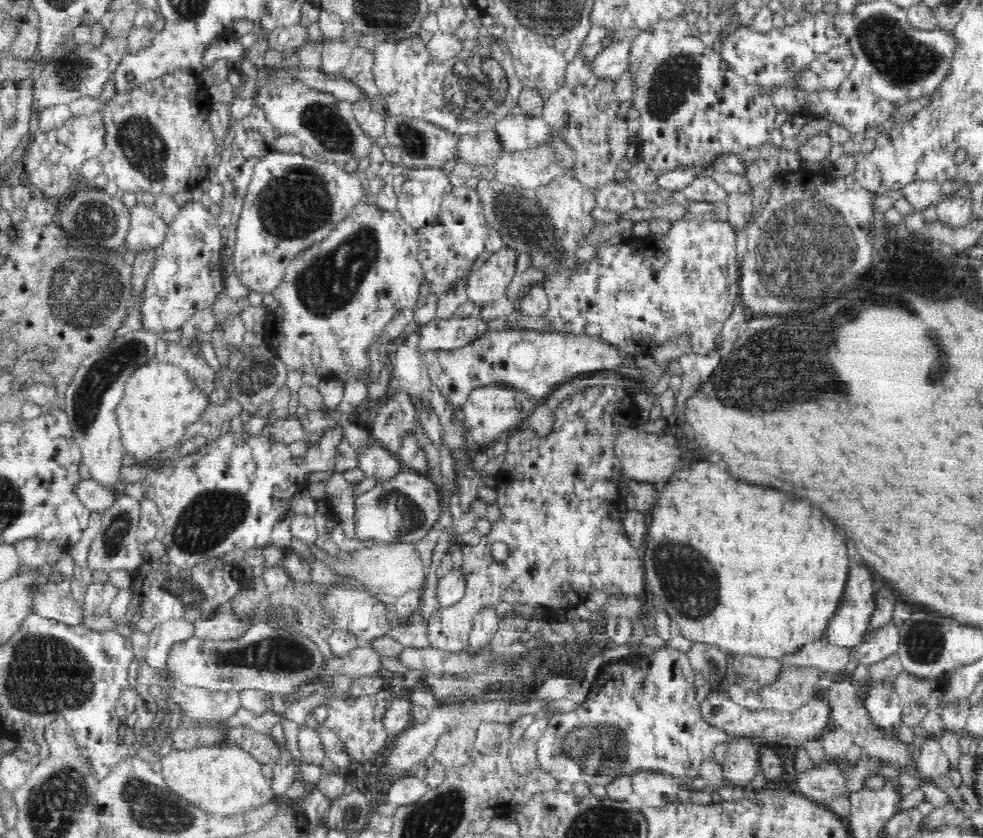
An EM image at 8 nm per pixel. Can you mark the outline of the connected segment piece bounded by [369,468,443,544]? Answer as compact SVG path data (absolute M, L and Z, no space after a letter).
M402 468L390 481L373 481L369 485L372 494L396 490L414 500L414 504L418 504L424 510L424 524L418 530L402 536L402 543L417 544L441 516L443 491L435 477L424 476L410 468Z

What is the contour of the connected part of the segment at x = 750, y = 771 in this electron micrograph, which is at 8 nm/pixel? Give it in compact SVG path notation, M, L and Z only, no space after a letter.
M746 737L733 739L720 751L728 785L749 788L754 772L759 769L760 747Z

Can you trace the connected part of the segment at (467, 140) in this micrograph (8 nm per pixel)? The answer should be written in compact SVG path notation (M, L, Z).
M495 130L479 132L477 135L462 135L450 167L470 166L491 171L501 151L502 147Z

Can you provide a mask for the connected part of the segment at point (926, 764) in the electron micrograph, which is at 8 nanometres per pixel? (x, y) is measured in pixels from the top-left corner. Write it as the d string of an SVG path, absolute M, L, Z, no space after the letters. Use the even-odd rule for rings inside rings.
M935 734L917 741L915 751L916 770L930 780L939 780L952 768Z

